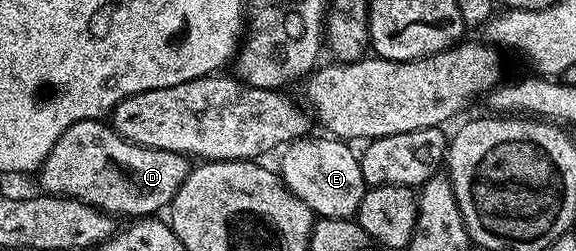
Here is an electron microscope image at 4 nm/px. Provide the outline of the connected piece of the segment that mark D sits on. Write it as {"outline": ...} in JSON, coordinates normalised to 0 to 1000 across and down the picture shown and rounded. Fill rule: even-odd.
{"outline":[[[172,474],[128,486],[128,502],[122,502],[122,518],[115,518],[101,566],[94,566],[94,598],[87,598],[80,645],[66,673],[66,705],[76,745],[71,753],[85,781],[118,781],[123,797],[141,797],[203,865],[257,869],[276,849],[271,845],[276,829],[290,833],[297,817],[316,725],[323,725],[328,681],[328,625],[313,606],[240,582],[207,542],[179,474]]]}

